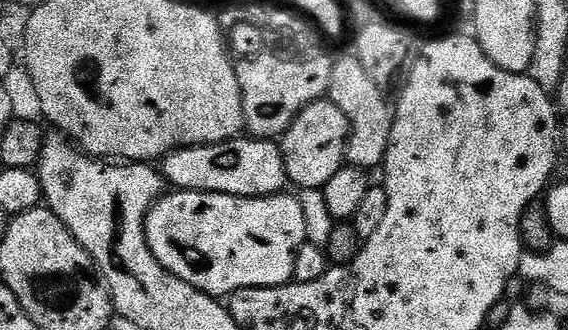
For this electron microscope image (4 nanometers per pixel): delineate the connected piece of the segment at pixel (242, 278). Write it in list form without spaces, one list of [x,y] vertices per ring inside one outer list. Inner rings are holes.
[[[168,191],[152,204],[151,210],[147,214],[147,245],[149,246],[149,250],[153,250],[153,258],[157,258],[157,262],[161,262],[161,266],[165,270],[169,270],[177,278],[189,282],[189,286],[193,286],[197,290],[201,290],[205,294],[216,298],[226,298],[231,293],[237,290],[245,290],[246,288],[276,288],[282,284],[292,283],[295,275],[297,250],[301,250],[301,246],[308,239],[307,216],[303,213],[302,206],[293,197],[287,195],[230,196],[229,194],[221,194],[220,192]]]

